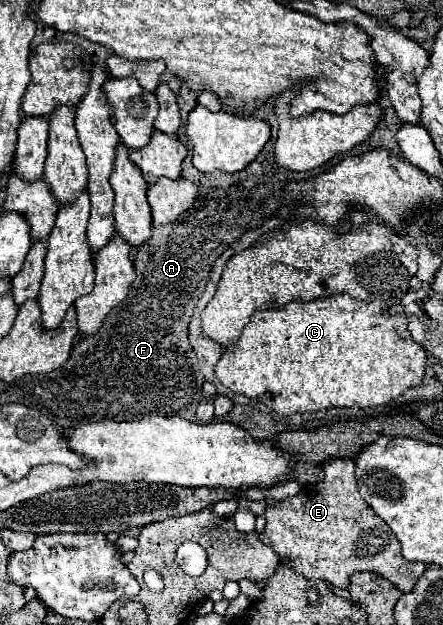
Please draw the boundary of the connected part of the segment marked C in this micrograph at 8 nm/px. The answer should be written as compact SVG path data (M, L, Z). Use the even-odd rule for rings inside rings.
M345 293L315 301L291 301L281 309L265 309L251 317L239 341L225 349L215 365L215 377L233 393L257 399L287 417L293 413L315 413L331 407L377 407L387 405L407 389L419 387L425 373L425 349L411 339L407 319L399 303L357 301Z

